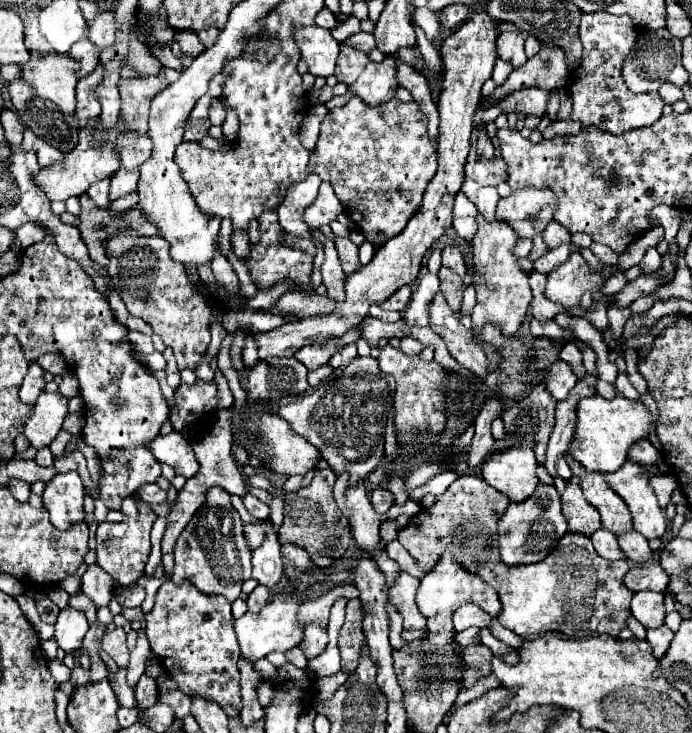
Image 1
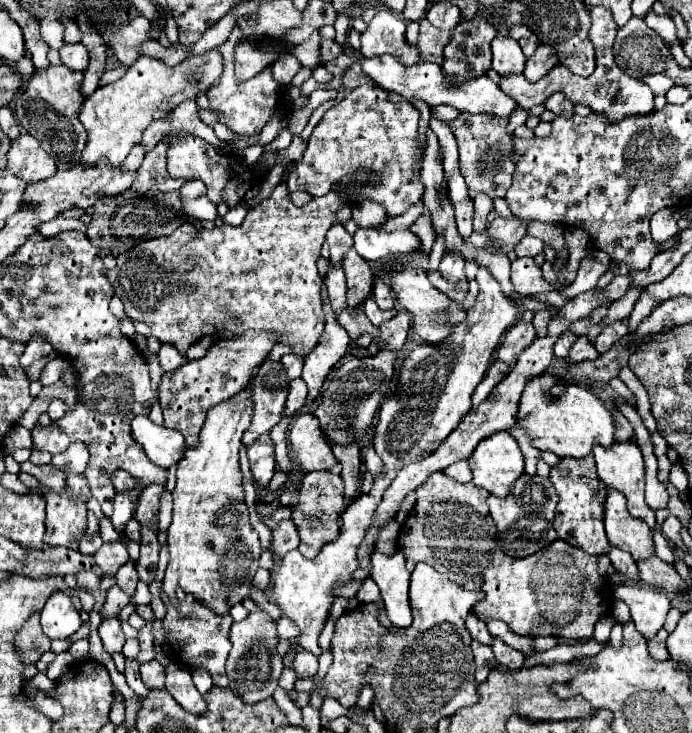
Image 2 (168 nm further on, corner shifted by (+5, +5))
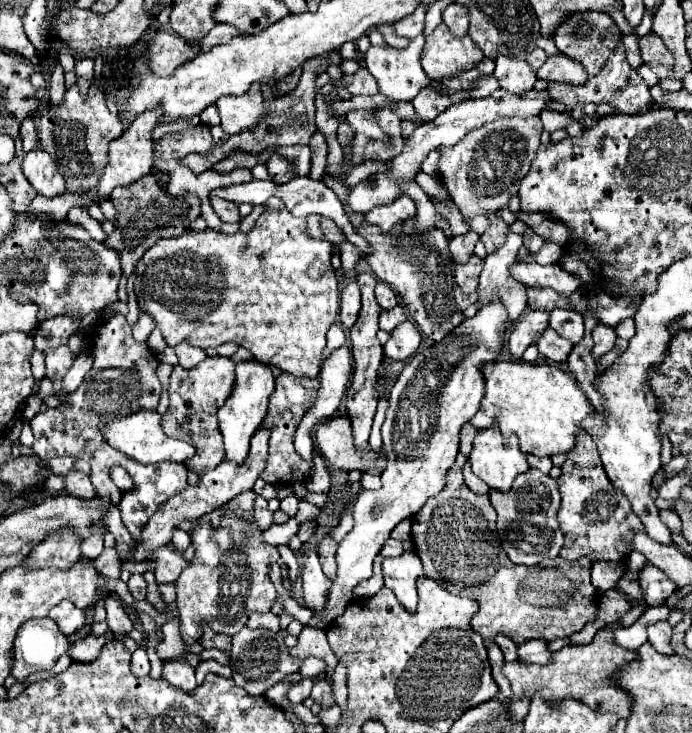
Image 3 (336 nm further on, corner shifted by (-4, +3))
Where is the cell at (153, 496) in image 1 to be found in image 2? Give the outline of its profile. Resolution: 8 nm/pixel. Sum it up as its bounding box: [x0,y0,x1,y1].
[113,471,141,493]

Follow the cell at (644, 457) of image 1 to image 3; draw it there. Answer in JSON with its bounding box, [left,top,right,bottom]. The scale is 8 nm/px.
[568,317,600,409]

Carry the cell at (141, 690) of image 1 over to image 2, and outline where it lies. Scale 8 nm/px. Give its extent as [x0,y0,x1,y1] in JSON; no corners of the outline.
[99,619,125,655]

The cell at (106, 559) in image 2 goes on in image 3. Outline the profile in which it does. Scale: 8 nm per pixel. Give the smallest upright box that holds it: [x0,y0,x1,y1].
[132,429,268,563]

